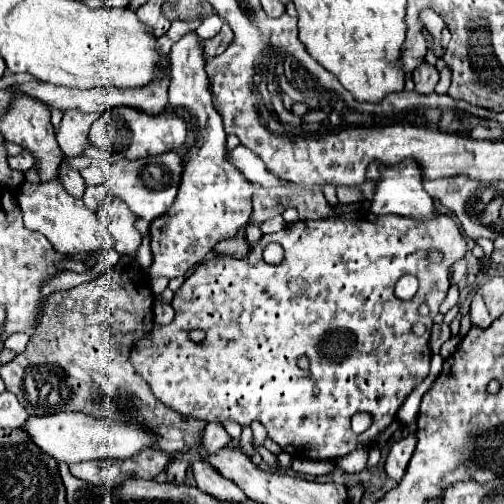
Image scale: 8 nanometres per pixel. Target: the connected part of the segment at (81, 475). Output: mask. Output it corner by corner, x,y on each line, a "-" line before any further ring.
103,460
101,462
79,462
79,464
71,464
69,470
79,480
85,480
89,484
103,484
103,482
99,482
99,468
103,464
105,464

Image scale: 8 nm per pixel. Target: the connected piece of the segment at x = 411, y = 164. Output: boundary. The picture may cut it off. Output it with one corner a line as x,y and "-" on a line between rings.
403,160
401,164
387,166
377,180
369,210
373,210
373,214
397,214
397,216
407,216
413,220
433,220
437,212
435,212
433,200
423,190
421,180
423,180
421,166
415,160

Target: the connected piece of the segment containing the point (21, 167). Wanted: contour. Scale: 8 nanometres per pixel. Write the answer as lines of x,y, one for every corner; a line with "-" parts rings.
23,152
21,156
11,156
11,158
9,158
11,170
19,170
19,172
23,172
23,174
33,166
33,162
35,162
35,158
33,158
29,152

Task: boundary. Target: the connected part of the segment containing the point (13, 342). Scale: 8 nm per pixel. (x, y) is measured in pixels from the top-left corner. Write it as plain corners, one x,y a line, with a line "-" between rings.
15,334
15,336
9,336
9,338
5,340
5,348
15,350
17,354
21,354
21,352
25,350
27,342
29,342
29,334

